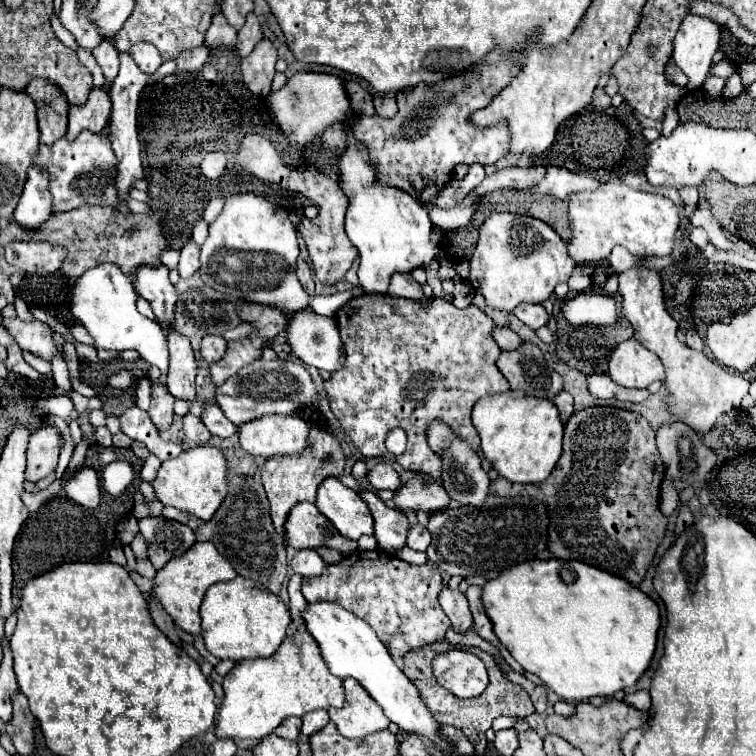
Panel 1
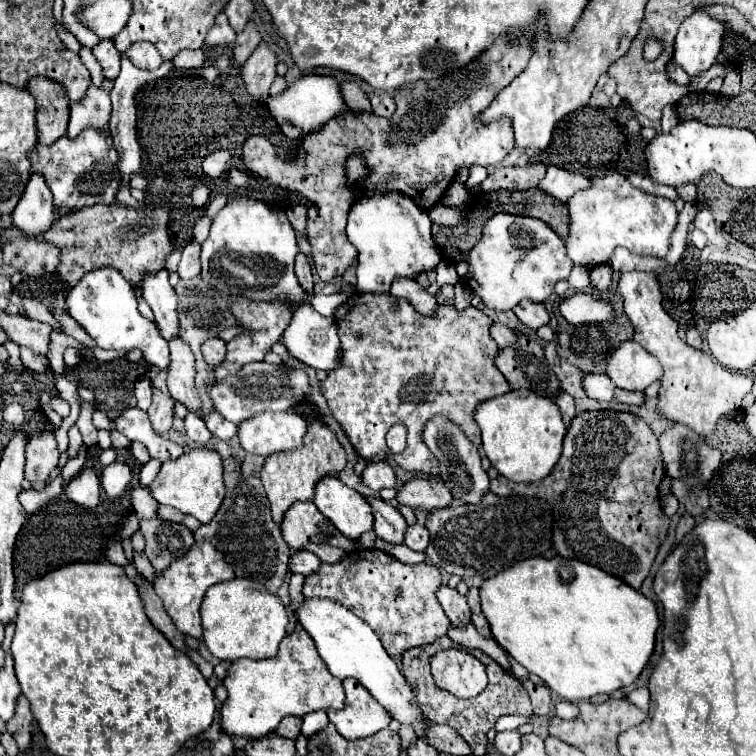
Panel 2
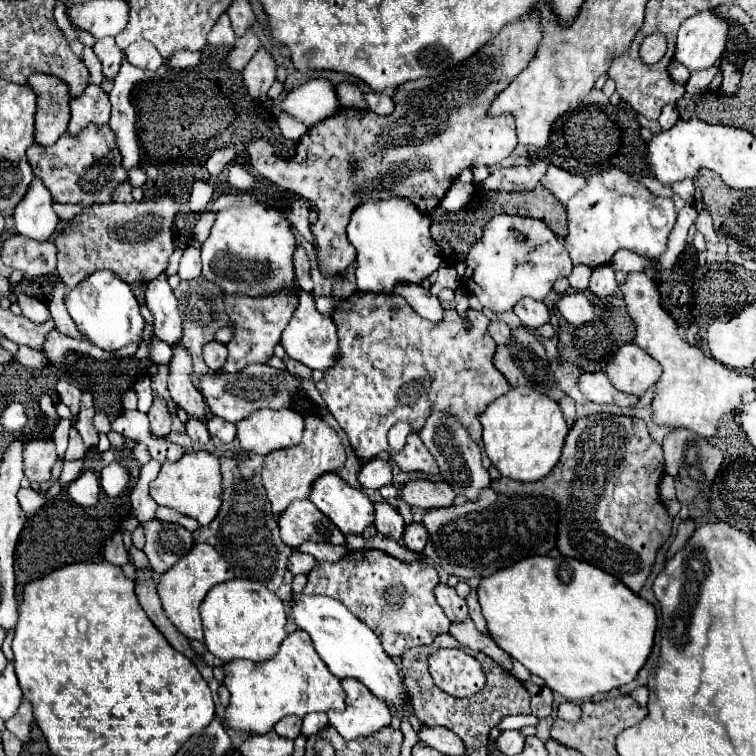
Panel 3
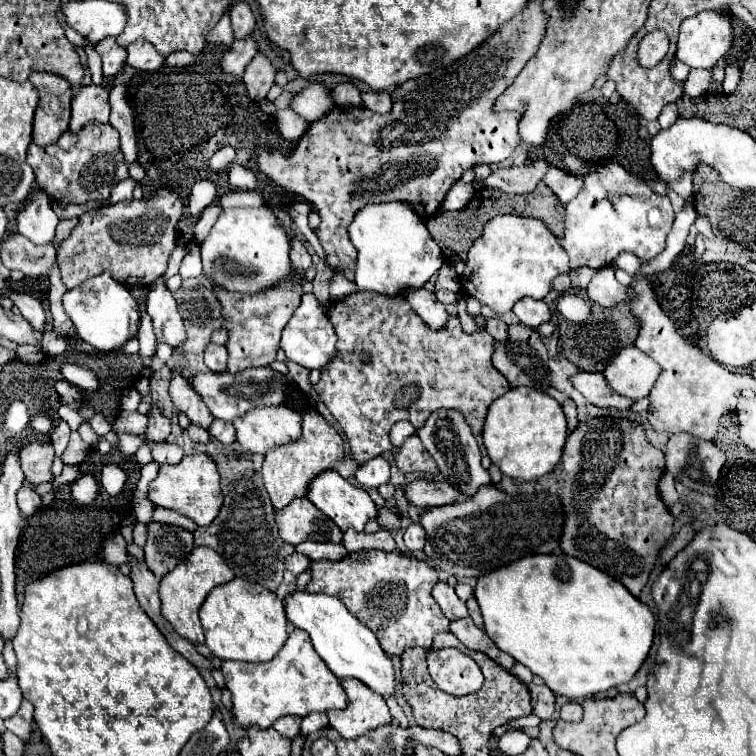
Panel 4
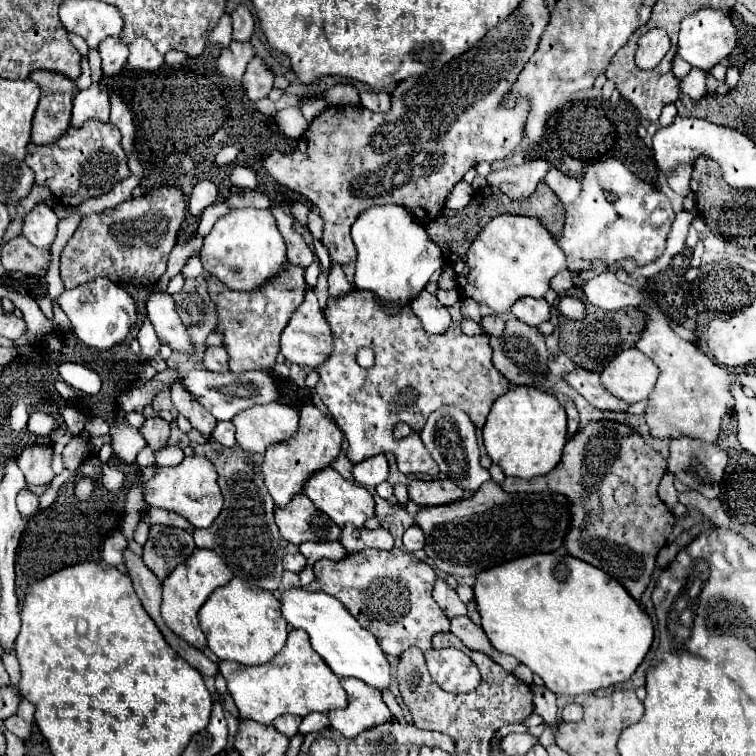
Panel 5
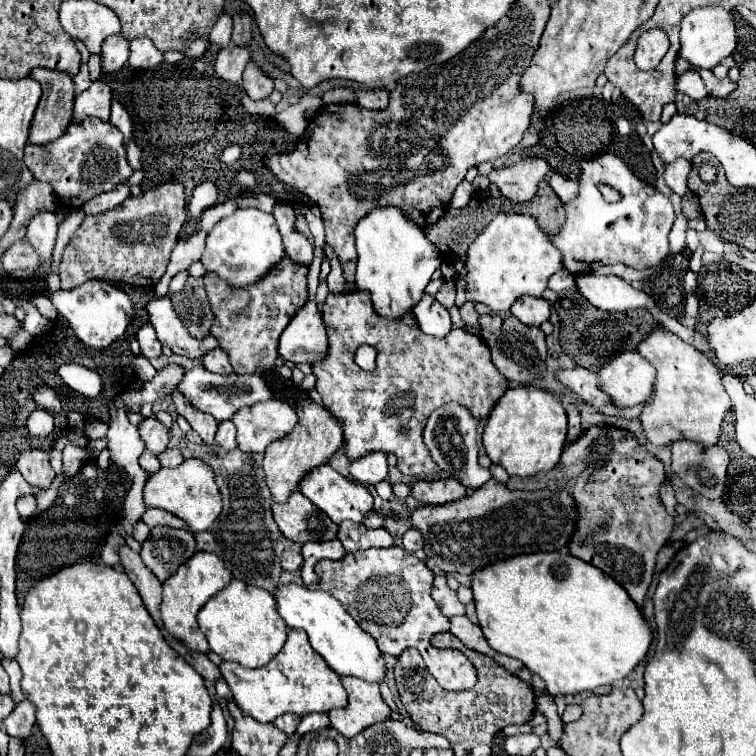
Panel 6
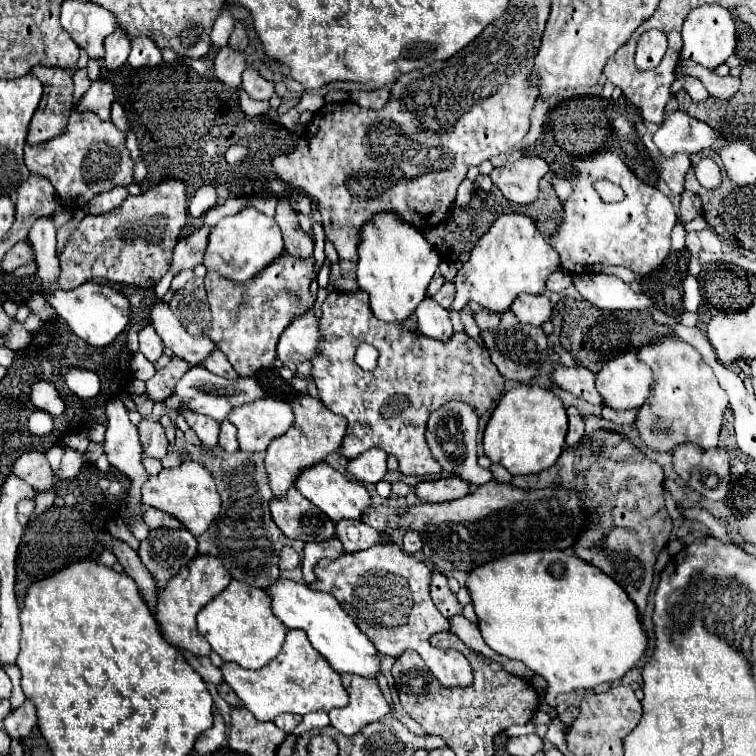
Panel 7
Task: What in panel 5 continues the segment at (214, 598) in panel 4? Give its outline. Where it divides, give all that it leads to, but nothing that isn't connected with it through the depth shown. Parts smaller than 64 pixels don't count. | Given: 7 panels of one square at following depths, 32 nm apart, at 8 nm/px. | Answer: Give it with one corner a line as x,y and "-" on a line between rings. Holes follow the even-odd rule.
240,578
230,580
226,586
212,592
198,612
200,628
208,638
208,648
220,660
234,660
246,666
260,666
270,662
282,648
288,636
288,624
280,616
278,598
254,584

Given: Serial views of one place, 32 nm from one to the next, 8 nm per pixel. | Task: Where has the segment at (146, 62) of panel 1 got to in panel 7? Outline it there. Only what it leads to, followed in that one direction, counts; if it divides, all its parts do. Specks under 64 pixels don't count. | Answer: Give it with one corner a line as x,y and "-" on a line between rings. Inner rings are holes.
148,36
132,38
132,52
128,56
128,63
134,68
155,67
162,62
161,51

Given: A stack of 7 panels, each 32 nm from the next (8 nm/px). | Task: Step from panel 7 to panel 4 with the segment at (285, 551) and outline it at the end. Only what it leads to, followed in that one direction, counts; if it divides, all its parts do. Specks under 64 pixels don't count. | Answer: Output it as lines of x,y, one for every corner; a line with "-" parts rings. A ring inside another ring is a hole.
294,552
294,554
290,554
290,556
284,560
284,566
286,566
290,572
300,574
300,572
304,572
304,570
310,568
310,560
308,560
308,556

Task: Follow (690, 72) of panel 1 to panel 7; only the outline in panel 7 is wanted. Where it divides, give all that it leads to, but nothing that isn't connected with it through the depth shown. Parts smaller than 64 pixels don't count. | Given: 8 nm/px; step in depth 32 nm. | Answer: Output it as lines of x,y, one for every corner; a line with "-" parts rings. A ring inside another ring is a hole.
706,4
706,6
698,6
696,10
692,10
688,14
688,18
684,20
684,28
682,28
682,58
690,58
696,60
698,64
702,64
708,70
718,68
720,64
726,62
728,56
734,54
736,48
736,36
734,36
734,20
730,10
718,6
718,4

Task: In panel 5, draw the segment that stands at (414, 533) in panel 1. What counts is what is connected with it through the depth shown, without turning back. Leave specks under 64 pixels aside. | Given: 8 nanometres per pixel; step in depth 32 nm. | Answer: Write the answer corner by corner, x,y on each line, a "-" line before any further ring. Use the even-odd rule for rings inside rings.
410,526
410,528
404,532
402,542
404,542
404,548
406,548
408,552
422,550
422,548
424,548
424,534
422,534
422,530
420,530
418,526

